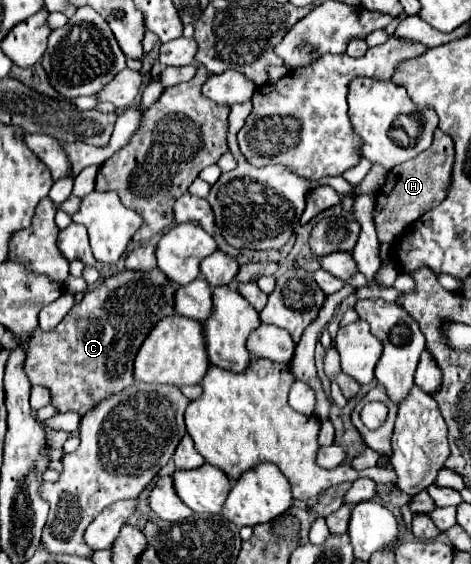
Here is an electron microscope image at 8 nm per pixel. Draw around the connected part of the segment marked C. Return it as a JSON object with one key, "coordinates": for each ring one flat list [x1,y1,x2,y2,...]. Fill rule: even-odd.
{"coordinates":[[158,268,144,274,122,270,86,292,80,304,50,332,36,328,28,338,24,372,30,384,42,384,52,392,52,406,60,412,88,412,102,398,124,390,134,382,132,360,144,336,164,316,174,314,176,284]]}

